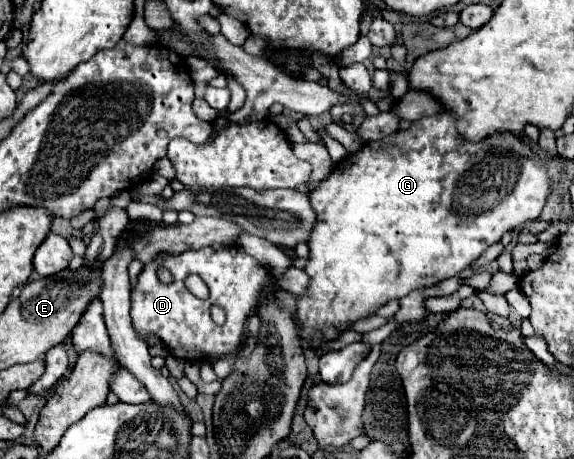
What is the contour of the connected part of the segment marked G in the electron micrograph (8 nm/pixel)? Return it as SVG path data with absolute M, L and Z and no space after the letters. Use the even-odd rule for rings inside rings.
M442 112L442 114L436 114L436 116L426 116L418 122L412 122L412 126L408 130L396 130L394 134L390 134L384 142L384 146L376 146L372 148L370 144L364 144L356 154L350 154L346 156L336 168L334 172L320 182L320 186L310 194L310 202L312 202L312 208L316 210L318 214L318 222L314 226L314 232L310 234L310 240L308 240L308 248L310 248L310 258L308 258L308 264L306 264L306 274L310 276L310 286L306 290L304 296L300 296L300 302L298 302L298 314L296 318L300 320L300 324L304 326L304 336L302 336L302 346L308 344L308 336L318 330L326 336L326 340L334 340L338 334L334 332L336 328L344 328L360 318L366 318L370 314L374 314L374 310L382 304L386 304L388 300L398 300L402 296L406 296L408 292L412 290L424 290L424 288L432 288L436 286L438 282L446 280L446 278L452 278L456 274L460 274L466 266L470 266L472 262L476 262L480 258L480 254L490 248L492 244L496 244L506 232L514 230L514 228L522 228L526 222L532 222L540 216L542 208L546 206L546 200L550 196L550 174L542 162L542 158L532 150L532 146L512 134L512 132L494 132L494 136L488 136L488 138L482 138L480 142L472 142L472 140L466 140L458 134L456 130L456 122L458 118L454 116L454 112ZM442 166L450 166L450 172L440 170L438 168Z

